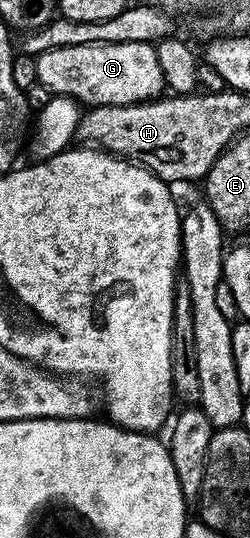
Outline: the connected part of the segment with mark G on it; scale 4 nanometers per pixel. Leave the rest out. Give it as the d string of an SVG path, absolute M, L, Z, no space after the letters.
M90 43L74 47L54 47L36 58L38 82L54 95L72 97L84 107L98 105L133 105L139 101L157 100L165 92L162 67L158 67L158 55L152 43Z

